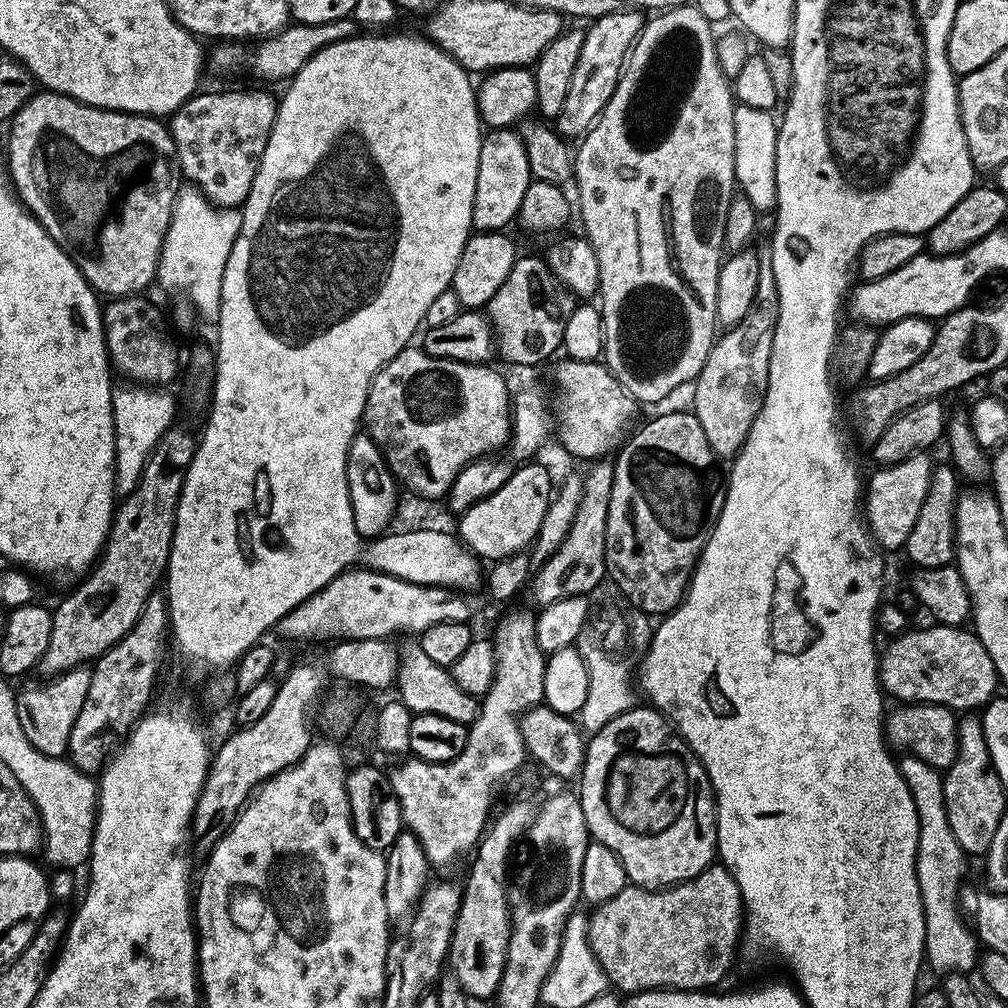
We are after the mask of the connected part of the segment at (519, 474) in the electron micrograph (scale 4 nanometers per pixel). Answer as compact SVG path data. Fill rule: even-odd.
M528 462L525 468L520 468L509 475L507 482L496 492L490 494L486 499L477 502L473 508L459 517L460 529L458 535L467 548L481 561L499 562L523 553L531 543L532 545L539 539L541 528L544 525L549 506L554 499L554 484L552 488L552 476L540 464Z

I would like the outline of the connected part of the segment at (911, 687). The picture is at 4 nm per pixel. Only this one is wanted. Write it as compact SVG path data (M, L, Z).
M933 625L920 632L914 630L891 641L890 648L881 655L880 682L885 693L902 701L905 705L930 704L944 706L955 712L976 712L995 699L996 690L1000 688L999 676L993 659L986 651L986 646L973 631L966 628Z

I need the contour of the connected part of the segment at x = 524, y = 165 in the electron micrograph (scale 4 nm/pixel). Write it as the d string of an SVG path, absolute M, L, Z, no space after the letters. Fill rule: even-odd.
M495 129L484 140L479 158L478 185L474 198L473 229L481 232L501 232L516 222L524 198L534 179L527 149L519 133L511 129Z

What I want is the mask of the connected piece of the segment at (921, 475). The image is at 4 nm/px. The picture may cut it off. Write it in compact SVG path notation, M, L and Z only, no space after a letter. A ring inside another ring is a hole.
M917 454L906 458L897 464L889 464L881 467L880 472L872 476L872 481L866 484L866 499L863 501L862 508L866 513L866 523L879 547L903 549L910 538L910 530L914 530L914 522L918 522L918 514L922 514L922 506L926 502L926 494L930 494L930 482L934 471L931 455Z

